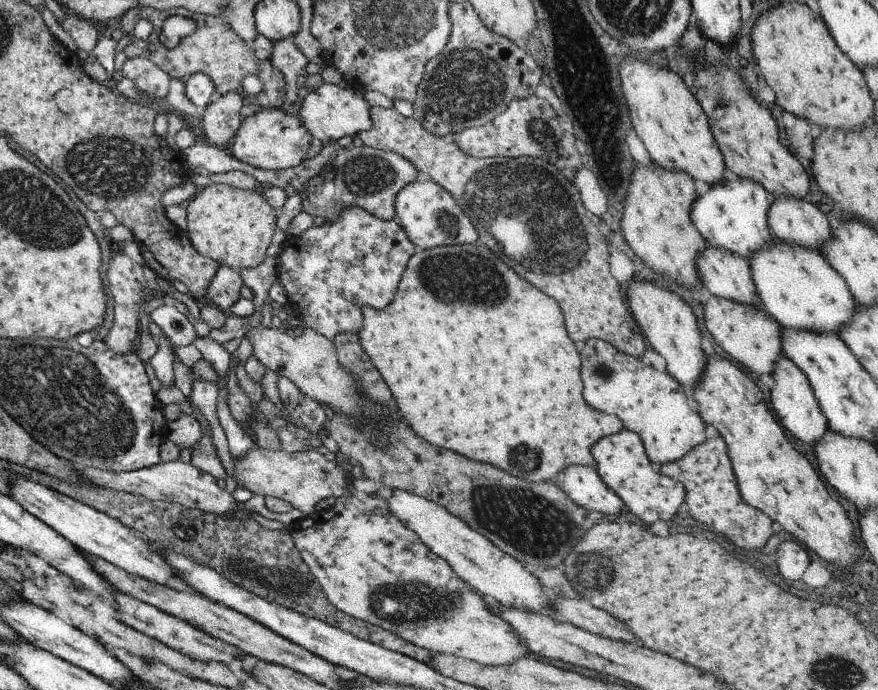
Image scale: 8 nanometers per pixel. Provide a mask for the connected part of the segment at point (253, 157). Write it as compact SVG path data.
M261 108L253 116L244 118L234 135L231 155L253 168L261 170L279 171L293 168L307 158L311 134L299 124L297 116L285 114L282 108Z

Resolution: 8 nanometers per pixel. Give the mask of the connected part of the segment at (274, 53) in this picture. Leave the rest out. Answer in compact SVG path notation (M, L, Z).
M291 38L271 42L271 54L268 59L273 67L283 74L285 82L285 100L287 100L287 90L289 94L295 94L295 78L301 76L301 70L305 70L308 60L296 48Z

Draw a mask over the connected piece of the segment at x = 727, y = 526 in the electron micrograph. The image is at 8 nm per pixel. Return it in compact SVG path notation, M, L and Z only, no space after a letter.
M719 435L705 439L679 460L666 462L656 469L683 485L683 508L691 518L705 526L712 526L713 532L722 533L737 548L761 548L771 536L772 520L764 512L755 510L743 502L723 442Z

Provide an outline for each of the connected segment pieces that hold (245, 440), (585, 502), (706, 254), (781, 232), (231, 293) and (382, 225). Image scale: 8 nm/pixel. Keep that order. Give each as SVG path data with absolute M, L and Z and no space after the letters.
M221 388L216 398L216 416L227 440L228 452L235 460L242 459L255 445L254 439L234 420L227 406L227 389Z
M570 465L553 479L556 486L576 505L588 511L617 516L623 501L603 484L591 467Z
M706 242L705 250L697 254L697 276L711 295L761 309L748 262L741 256L713 248Z
M774 197L767 210L767 225L779 242L817 252L821 244L831 238L826 217L805 198Z
M219 265L207 290L199 297L202 302L210 303L221 310L229 311L230 307L240 300L242 286L237 270Z
M359 206L343 208L343 210L339 212L339 216L337 216L333 222L325 221L321 226L311 226L311 228L307 228L307 230L305 230L303 234L299 234L299 236L285 237L282 242L282 250L283 251L279 256L276 257L276 280L283 286L288 304L292 306L295 315L298 316L298 318L301 318L301 322L303 322L305 328L317 332L321 337L324 337L331 342L335 339L335 336L342 333L358 335L362 326L362 307L364 305L371 306L373 309L381 309L391 303L391 300L395 297L395 292L399 285L399 280L405 270L405 266L407 265L409 258L416 252L413 244L409 242L409 238L405 236L405 232L395 224L393 219L391 221L380 220L371 214L367 214L367 212L363 212Z

